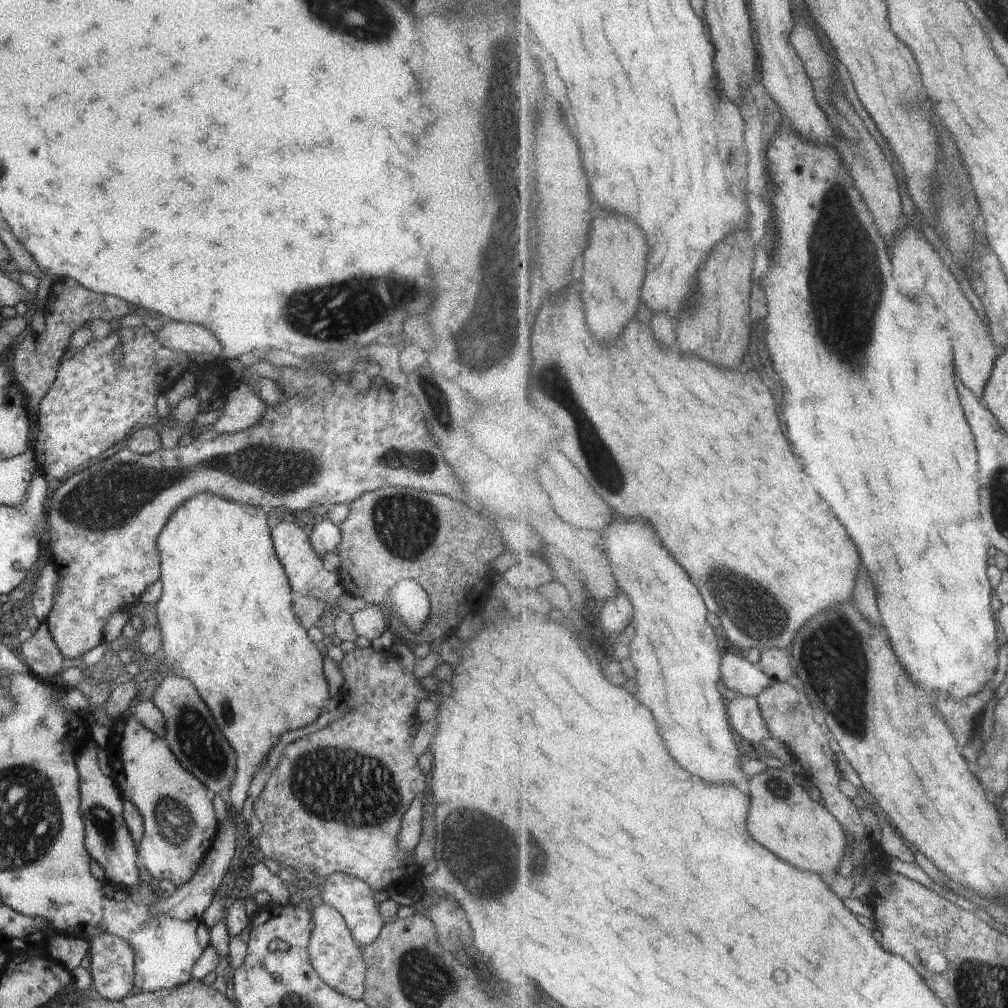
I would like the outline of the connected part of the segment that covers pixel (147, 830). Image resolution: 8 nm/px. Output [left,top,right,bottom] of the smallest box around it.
[104,714,219,887]

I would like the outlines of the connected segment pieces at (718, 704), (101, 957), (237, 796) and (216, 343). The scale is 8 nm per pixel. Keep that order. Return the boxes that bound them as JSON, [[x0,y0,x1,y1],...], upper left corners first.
[[603,518,750,784],[88,934,134,1001],[156,492,329,816],[153,322,222,360]]

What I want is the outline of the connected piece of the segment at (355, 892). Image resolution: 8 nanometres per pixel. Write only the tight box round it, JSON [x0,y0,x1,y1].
[317,873,386,946]

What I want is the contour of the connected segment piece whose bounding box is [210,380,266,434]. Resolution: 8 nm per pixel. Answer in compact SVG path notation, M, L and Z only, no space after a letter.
M240 380L228 393L222 414L210 427L220 434L232 434L254 426L264 410L265 402L257 395L253 383Z

